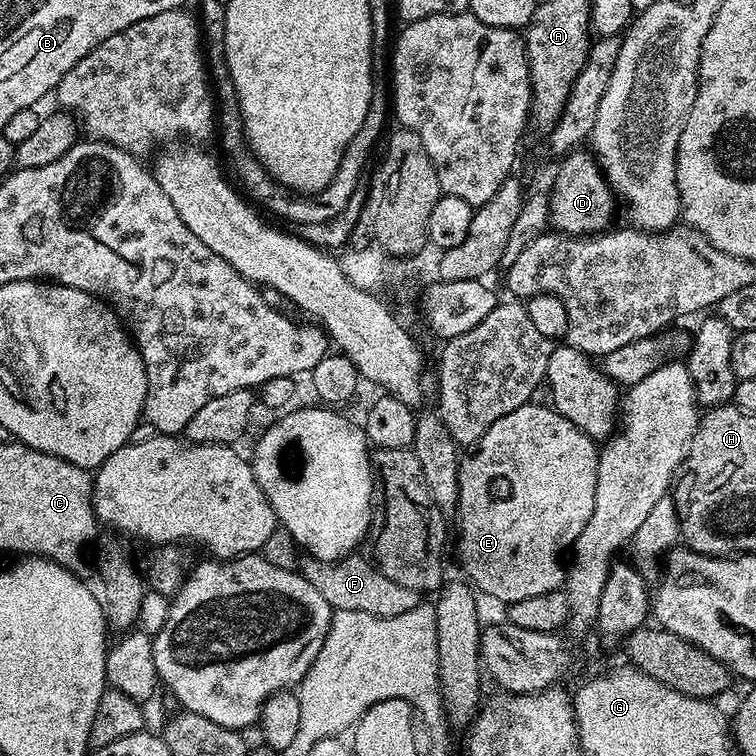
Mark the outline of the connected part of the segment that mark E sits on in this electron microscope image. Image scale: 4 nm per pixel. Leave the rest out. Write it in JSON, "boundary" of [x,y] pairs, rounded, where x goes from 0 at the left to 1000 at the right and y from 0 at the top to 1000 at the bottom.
{"boundary":[[[700,532],[679,542],[668,552],[659,554],[626,587],[618,601],[610,602],[608,620],[606,622],[606,689],[608,688],[608,746],[614,750],[612,761],[622,769],[623,776],[631,784],[642,783],[651,794],[663,794],[667,802],[680,796],[690,796],[690,791],[708,791],[712,786],[737,782],[745,774],[749,761],[749,746],[741,734],[750,731],[765,709],[770,706],[770,696],[780,690],[780,679],[786,675],[786,648],[791,632],[790,583],[776,577],[759,558],[750,556],[734,540],[724,533],[709,534]]]}

